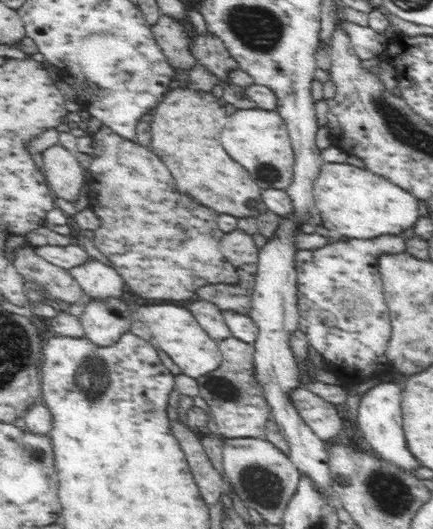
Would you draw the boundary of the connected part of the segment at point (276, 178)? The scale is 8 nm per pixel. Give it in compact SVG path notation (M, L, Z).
M237 109L227 115L227 122L220 135L228 155L253 177L261 190L285 190L292 184L296 157L289 141L288 127L277 111Z

